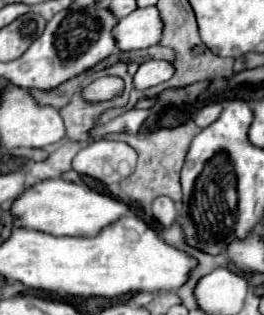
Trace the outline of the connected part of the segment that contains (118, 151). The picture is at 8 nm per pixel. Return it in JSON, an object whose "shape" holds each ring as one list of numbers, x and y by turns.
{"shape":[[95,141,81,149,73,159,73,169,105,185,119,183,133,173,137,153,123,141]]}

